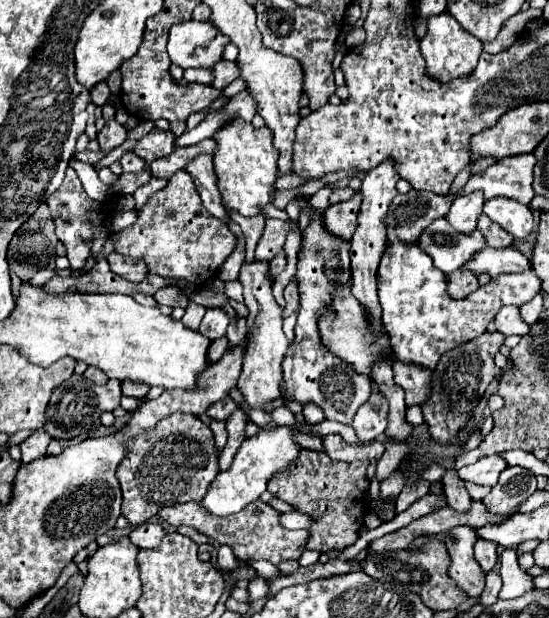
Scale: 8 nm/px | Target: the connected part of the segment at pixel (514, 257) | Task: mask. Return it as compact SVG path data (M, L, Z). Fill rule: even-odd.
M486 247L486 251L478 253L478 255L476 255L470 263L466 263L466 267L462 267L462 269L474 271L476 275L488 273L490 277L496 277L496 275L500 275L500 273L524 273L524 271L532 269L532 263L530 263L530 259L528 259L526 255L522 255L522 253L520 253L518 249L514 249L514 247L508 247L508 249L490 249L490 247Z

